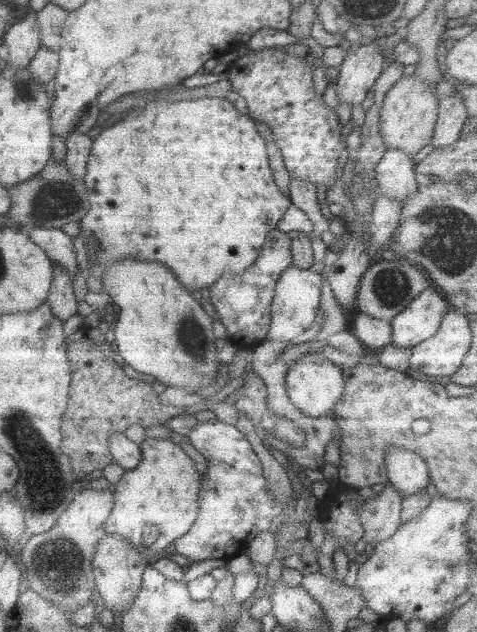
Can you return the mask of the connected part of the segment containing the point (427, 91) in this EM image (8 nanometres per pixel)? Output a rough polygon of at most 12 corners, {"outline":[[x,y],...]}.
{"outline":[[400,76],[378,109],[384,147],[412,157],[428,144],[437,98]]}

